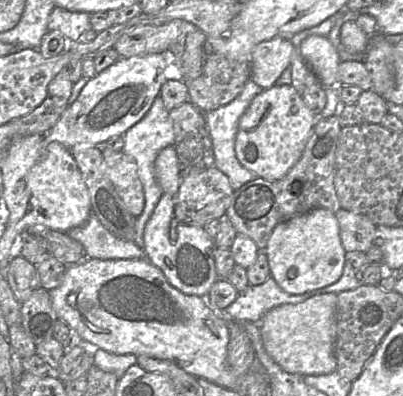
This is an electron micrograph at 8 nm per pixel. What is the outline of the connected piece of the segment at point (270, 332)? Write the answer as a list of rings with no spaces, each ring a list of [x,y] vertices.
[[[318,294],[301,303],[277,306],[263,316],[259,326],[265,349],[282,369],[303,376],[336,371],[337,301],[337,294]]]

